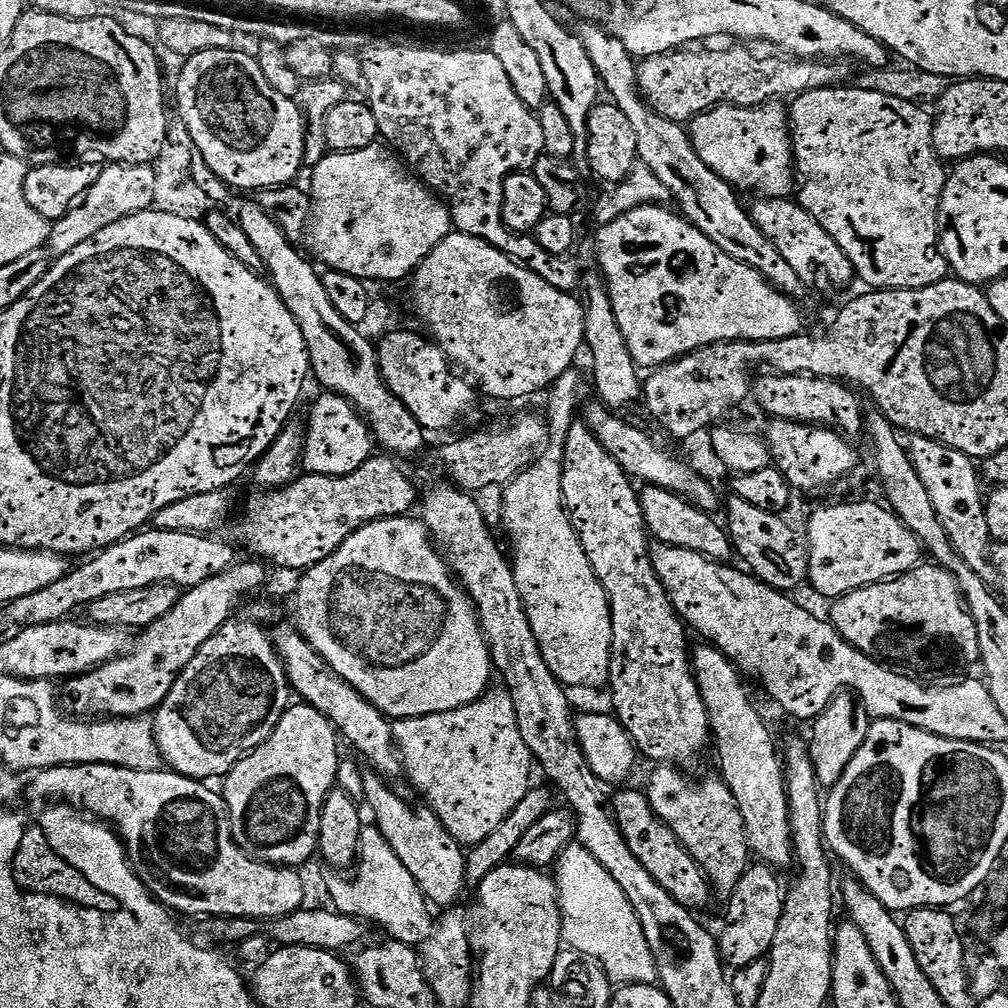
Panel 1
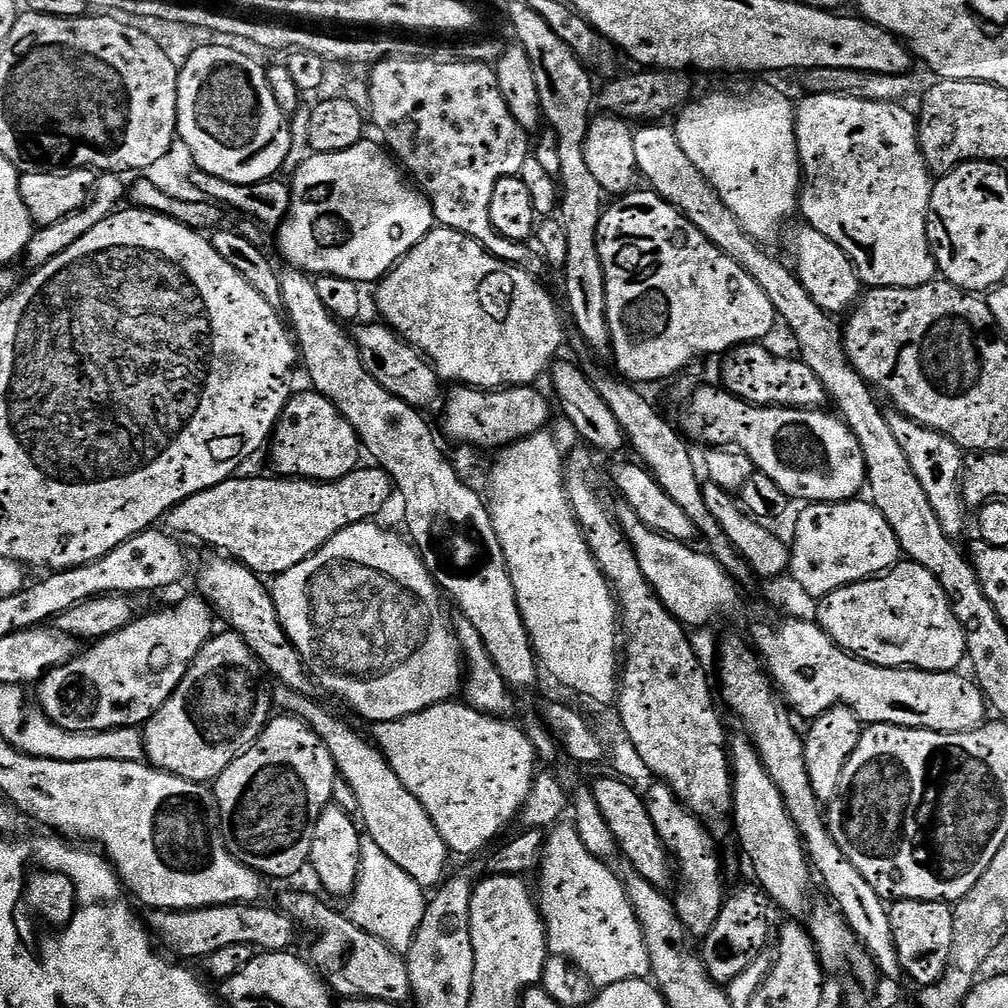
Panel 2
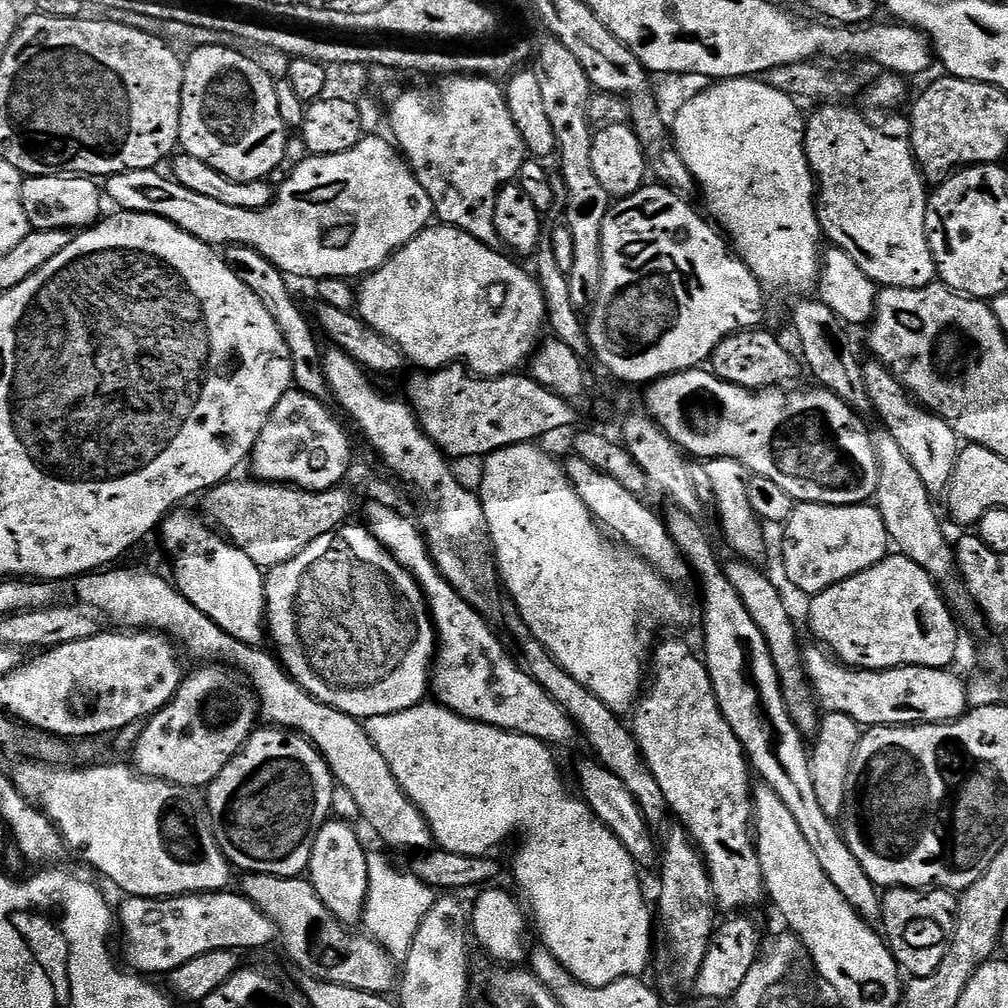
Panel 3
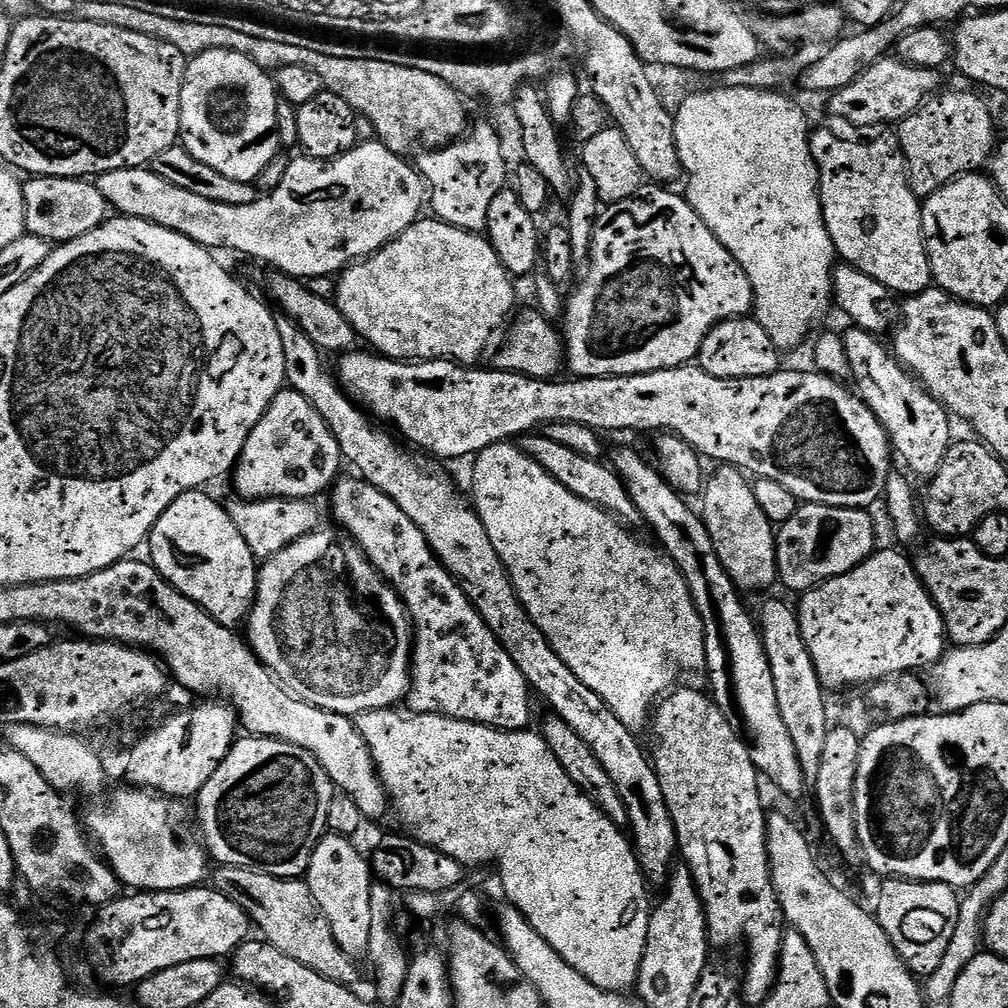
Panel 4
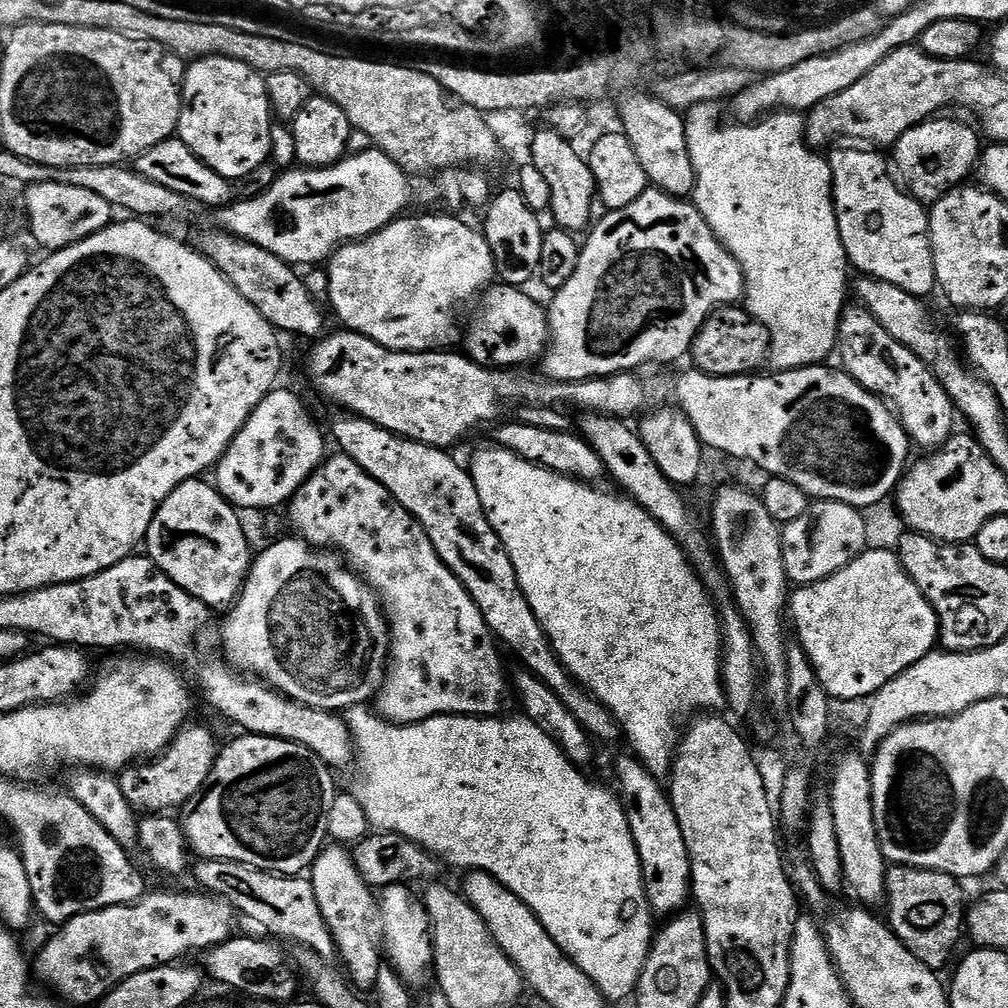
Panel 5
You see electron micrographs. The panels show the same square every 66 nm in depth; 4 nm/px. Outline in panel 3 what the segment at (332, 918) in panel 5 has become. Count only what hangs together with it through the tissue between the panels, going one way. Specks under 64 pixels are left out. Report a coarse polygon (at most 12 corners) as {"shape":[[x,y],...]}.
{"shape":[[347,821],[312,842],[308,879],[349,926],[363,921],[369,853]]}

